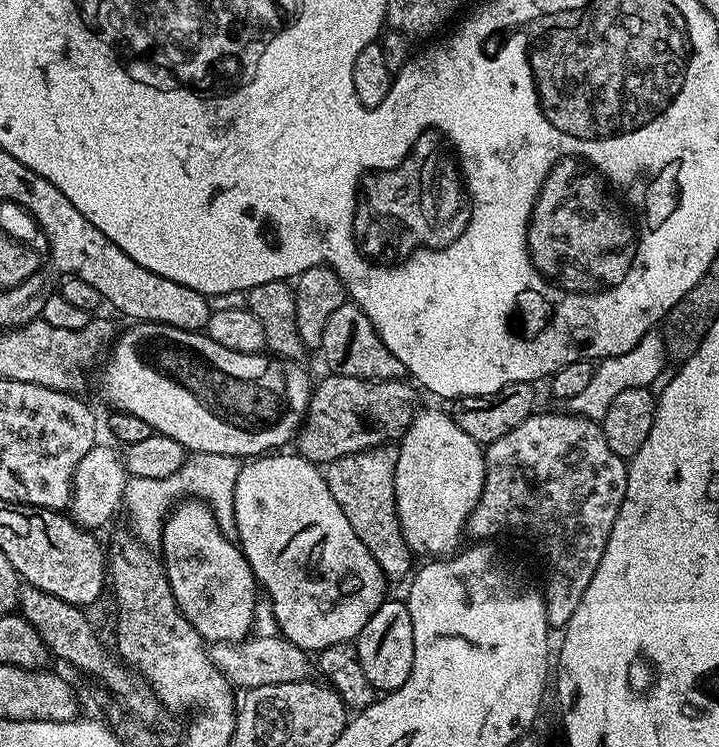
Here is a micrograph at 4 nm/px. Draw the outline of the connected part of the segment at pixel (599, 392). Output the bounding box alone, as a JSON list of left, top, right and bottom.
[566,330,668,422]

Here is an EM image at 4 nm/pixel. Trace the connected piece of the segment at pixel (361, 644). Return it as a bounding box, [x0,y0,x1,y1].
[354,599,414,694]

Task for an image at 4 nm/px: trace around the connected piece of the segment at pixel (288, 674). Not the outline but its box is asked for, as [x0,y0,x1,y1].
[209,634,311,690]

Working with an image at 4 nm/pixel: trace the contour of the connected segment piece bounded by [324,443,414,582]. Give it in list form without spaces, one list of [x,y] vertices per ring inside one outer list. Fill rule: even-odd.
[[[395,443],[383,444],[346,458],[338,458],[327,465],[324,472],[330,494],[334,494],[338,506],[342,506],[342,514],[346,514],[350,526],[354,526],[354,534],[362,538],[362,546],[370,550],[370,555],[374,557],[374,562],[378,562],[388,582],[407,581],[414,572],[414,554],[404,541],[394,494],[394,470],[398,466],[399,453],[400,449]]]

